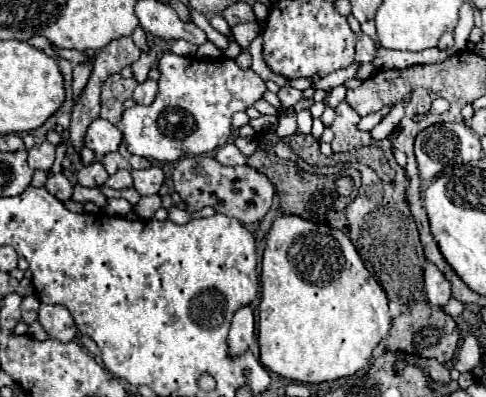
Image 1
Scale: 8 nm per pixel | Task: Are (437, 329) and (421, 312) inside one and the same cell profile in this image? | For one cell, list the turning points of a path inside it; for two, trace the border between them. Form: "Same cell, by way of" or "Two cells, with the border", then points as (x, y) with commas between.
Same cell, by way of (431, 322)

